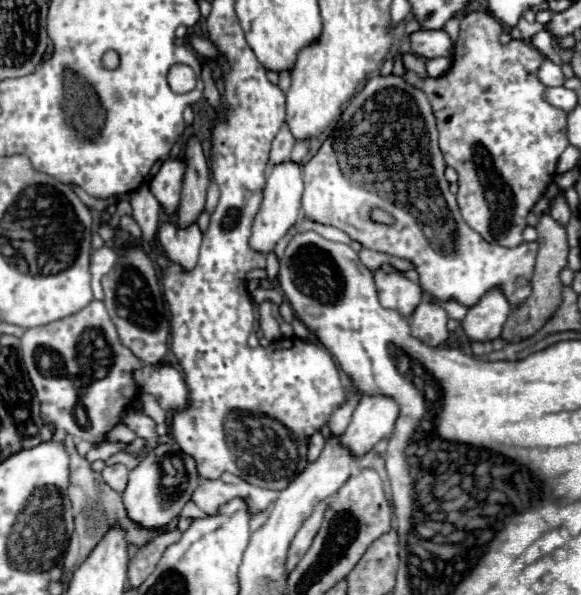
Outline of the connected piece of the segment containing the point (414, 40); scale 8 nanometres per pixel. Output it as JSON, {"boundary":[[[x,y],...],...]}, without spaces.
{"boundary":[[[417,30],[409,36],[409,40],[413,54],[427,60],[447,56],[451,48],[451,40],[445,30]]]}

